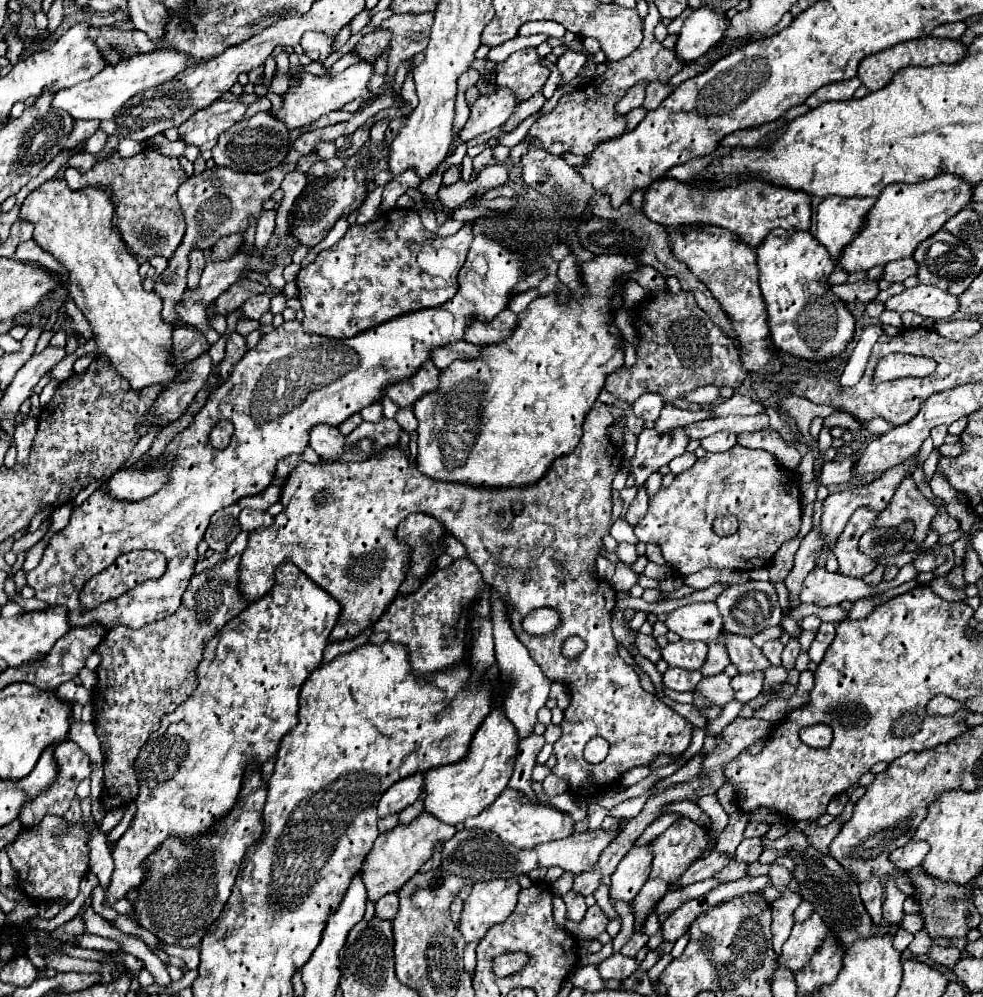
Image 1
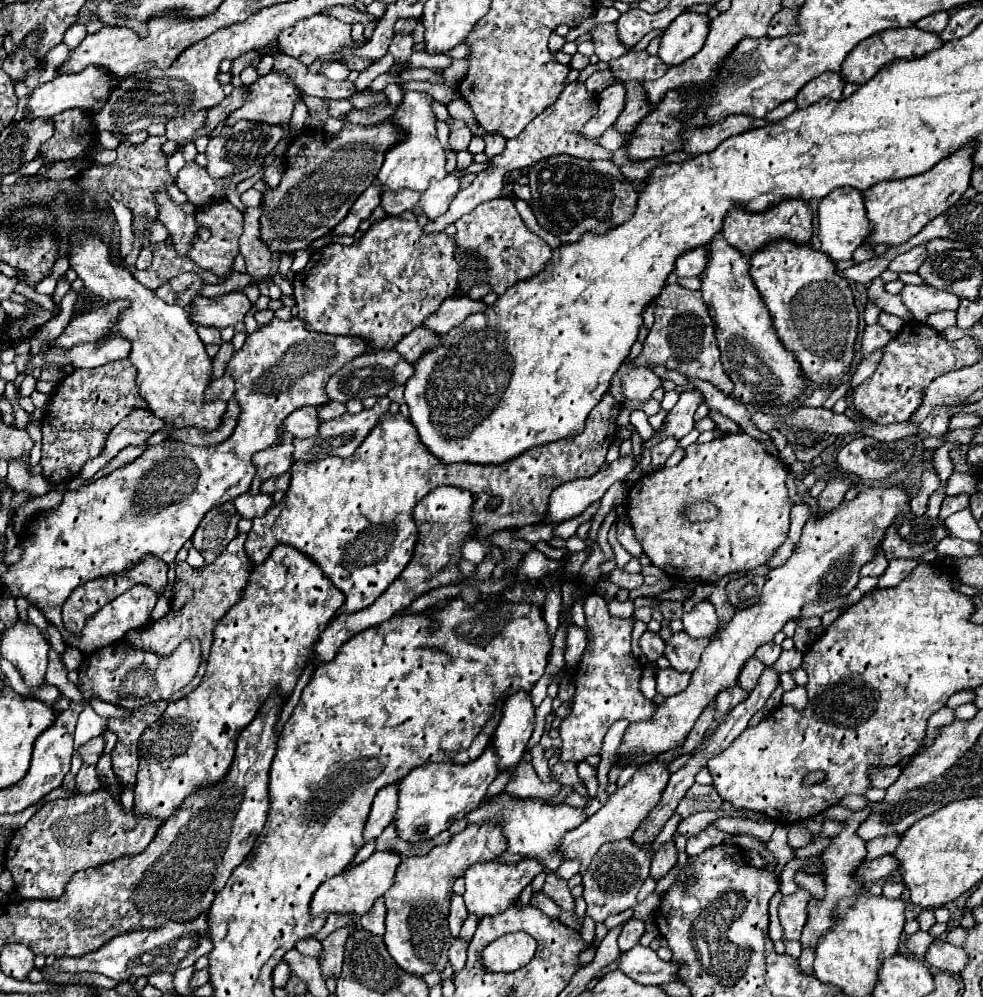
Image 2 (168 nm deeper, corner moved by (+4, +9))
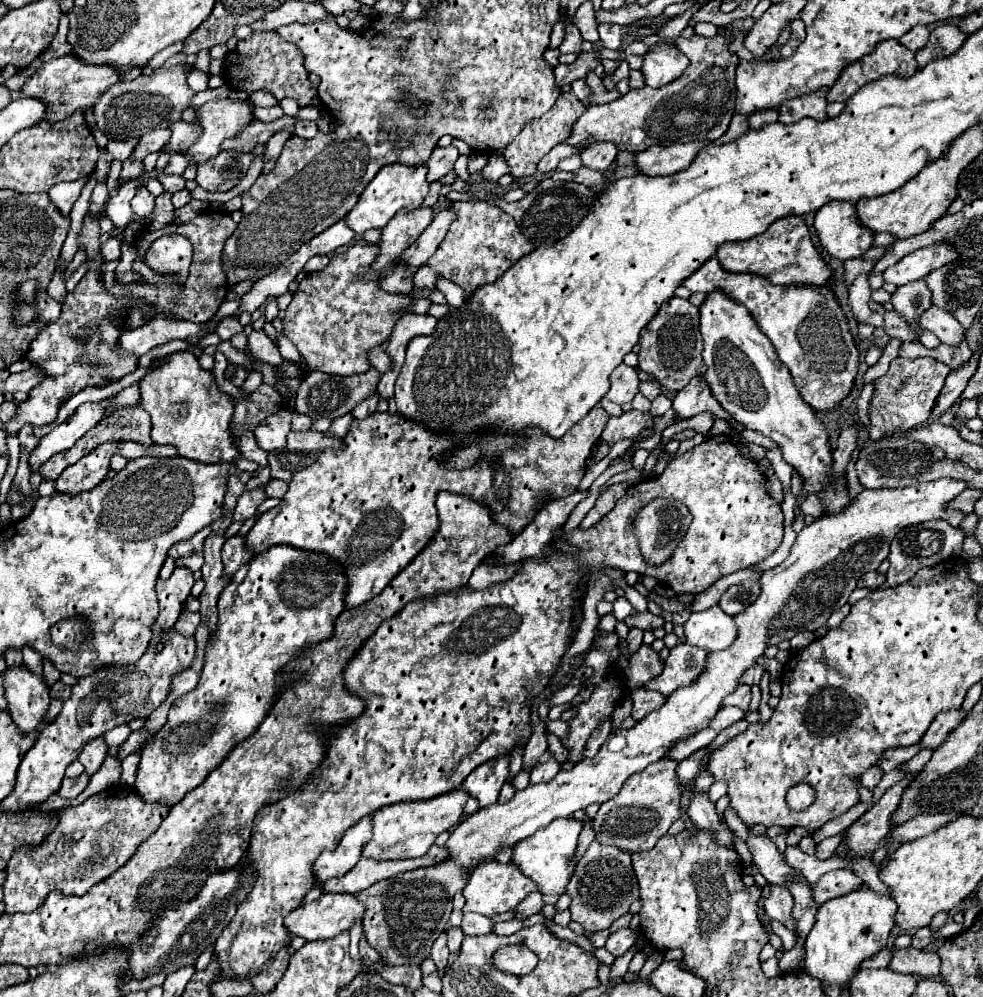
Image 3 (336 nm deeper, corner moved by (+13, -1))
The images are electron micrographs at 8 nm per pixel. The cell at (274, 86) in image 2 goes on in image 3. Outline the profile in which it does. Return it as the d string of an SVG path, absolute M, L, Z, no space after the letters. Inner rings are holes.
M216 100L206 102L198 108L198 122L204 128L200 140L196 140L190 150L186 152L194 164L206 162L208 158L220 152L222 142L230 138L238 138L240 132L250 126L254 118L254 104L252 100Z

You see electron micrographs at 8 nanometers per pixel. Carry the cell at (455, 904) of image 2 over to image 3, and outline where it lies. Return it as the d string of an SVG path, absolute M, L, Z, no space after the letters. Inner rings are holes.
M442 932L438 936L438 940L432 944L432 960L438 966L438 970L442 970L446 966L448 956L450 956L450 952L448 952L448 946L446 946L446 932Z

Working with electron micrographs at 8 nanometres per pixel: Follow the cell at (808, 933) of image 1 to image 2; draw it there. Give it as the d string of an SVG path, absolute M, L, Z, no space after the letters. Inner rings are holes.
M797 888L793 894L783 896L779 904L779 922L785 932L785 940L799 940L803 926L807 922L807 904L811 894L803 888Z

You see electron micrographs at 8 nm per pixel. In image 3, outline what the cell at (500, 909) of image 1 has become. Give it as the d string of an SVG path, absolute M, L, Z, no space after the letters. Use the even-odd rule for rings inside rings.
M496 860L492 862L482 862L476 866L476 870L472 872L472 876L468 878L468 884L466 888L462 890L464 898L466 898L466 904L462 908L464 914L468 912L478 912L478 914L484 914L484 916L496 916L496 914L502 914L502 912L508 912L508 910L514 910L518 906L518 902L528 896L530 892L538 890L536 884L524 876L516 864L508 862L508 864L500 864Z

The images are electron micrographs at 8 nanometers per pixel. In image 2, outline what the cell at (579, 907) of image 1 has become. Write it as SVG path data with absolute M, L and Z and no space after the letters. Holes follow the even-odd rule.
M551 872L545 876L545 884L543 884L541 892L543 892L545 896L549 896L555 904L559 904L563 910L573 910L573 908L575 908L573 896L571 896L571 890L569 890L567 882L561 880L559 876L551 874Z

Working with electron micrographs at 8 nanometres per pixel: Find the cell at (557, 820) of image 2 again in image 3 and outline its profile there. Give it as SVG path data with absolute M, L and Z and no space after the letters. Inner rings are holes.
M556 818L556 822L550 822L546 828L538 830L536 834L520 840L512 848L512 862L538 884L538 890L542 894L564 894L566 884L570 882L570 876L574 872L574 852L578 844L578 836L582 830L582 822L576 822L574 818Z

